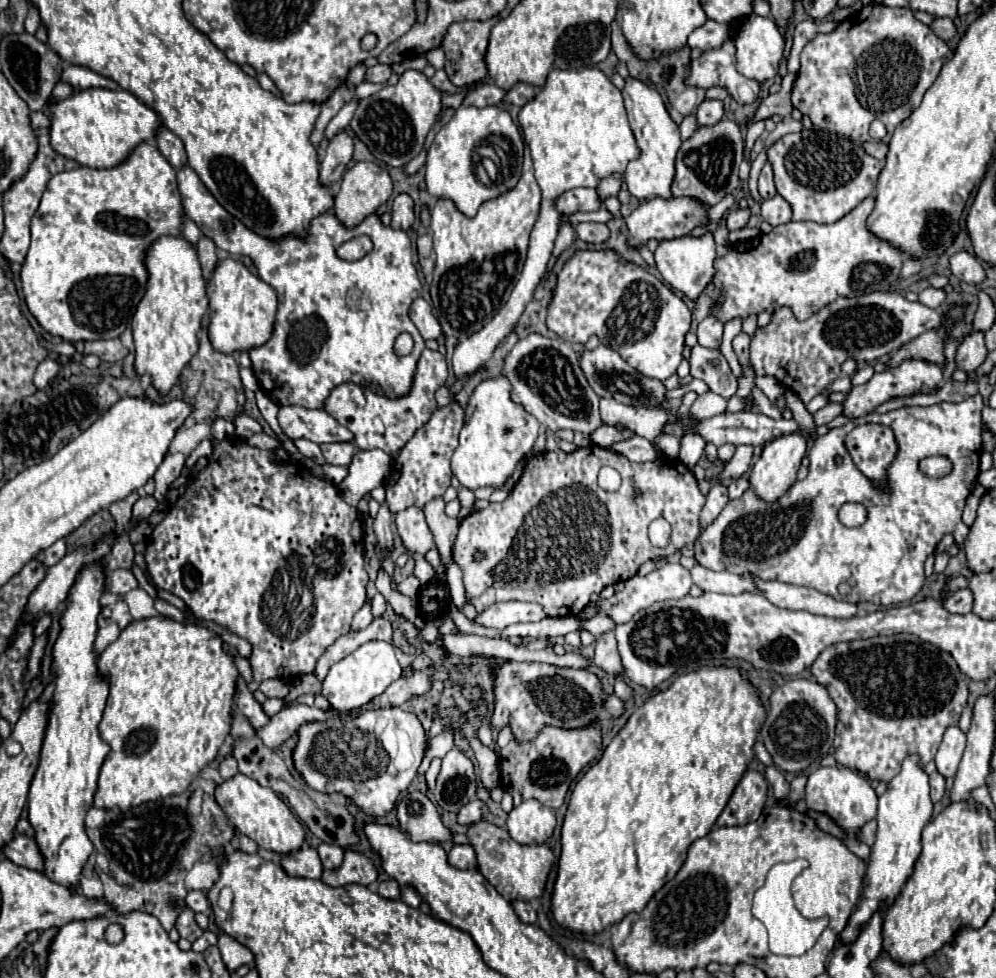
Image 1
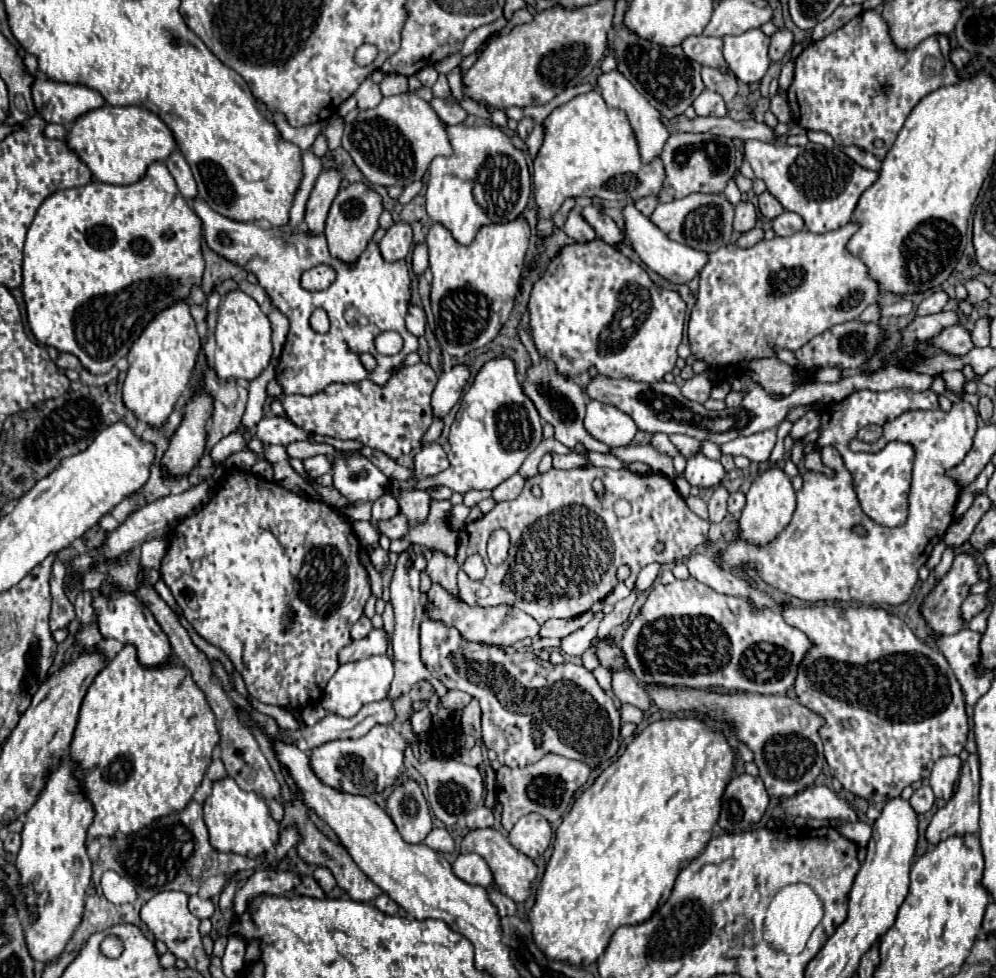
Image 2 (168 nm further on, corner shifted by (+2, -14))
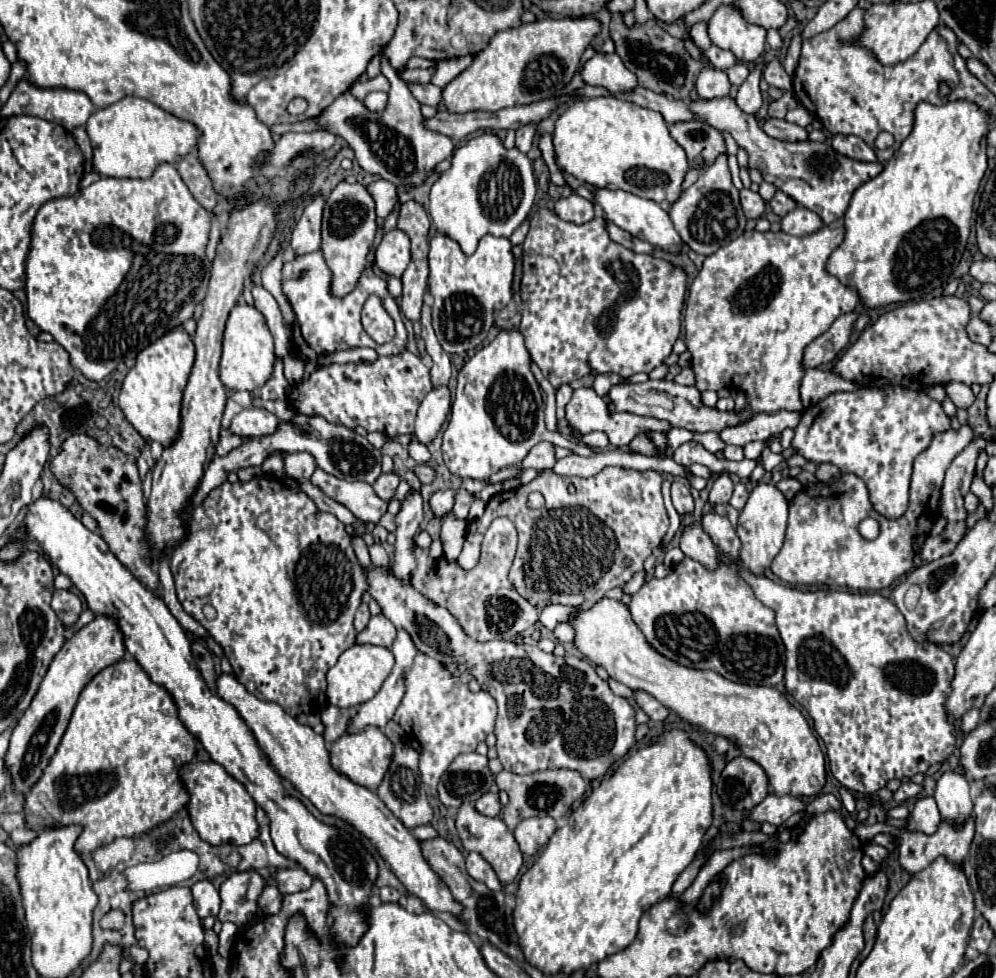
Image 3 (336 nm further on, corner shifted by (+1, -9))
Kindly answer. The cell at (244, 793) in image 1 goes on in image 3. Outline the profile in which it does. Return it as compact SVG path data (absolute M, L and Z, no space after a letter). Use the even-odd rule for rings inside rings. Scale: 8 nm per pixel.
M213 760L191 762L181 768L179 780L183 782L185 790L189 792L187 810L189 810L191 822L205 842L213 846L225 844L225 842L241 846L241 844L249 844L257 836L257 830L259 830L255 822L257 806L253 798L249 796L249 792L245 790L245 786L241 786L241 782L231 778L223 766L219 766Z

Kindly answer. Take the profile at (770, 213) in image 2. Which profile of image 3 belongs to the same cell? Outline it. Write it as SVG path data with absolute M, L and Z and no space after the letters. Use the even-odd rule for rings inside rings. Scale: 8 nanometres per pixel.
M777 190L777 194L775 194L773 200L771 200L771 208L773 208L773 212L775 212L777 216L783 218L787 212L791 212L793 208L797 208L797 202L795 202L793 198L789 198L785 192Z

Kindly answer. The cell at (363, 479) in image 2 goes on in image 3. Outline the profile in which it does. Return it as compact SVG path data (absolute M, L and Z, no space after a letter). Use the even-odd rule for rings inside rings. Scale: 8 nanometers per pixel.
M295 414L291 422L279 422L279 426L273 434L249 438L239 448L231 450L227 456L215 458L209 464L209 468L205 470L199 490L193 496L193 506L197 506L197 502L201 502L201 498L205 498L205 494L209 494L213 488L221 486L227 480L229 472L237 472L237 470L249 468L249 466L261 466L263 460L269 458L273 452L279 452L283 456L293 454L293 452L309 452L321 470L325 470L327 474L333 474L341 480L347 480L347 482L363 480L363 482L373 484L377 480L377 476L381 474L381 450L373 448L365 436L357 434L355 430L351 430L343 424L331 424L321 416Z

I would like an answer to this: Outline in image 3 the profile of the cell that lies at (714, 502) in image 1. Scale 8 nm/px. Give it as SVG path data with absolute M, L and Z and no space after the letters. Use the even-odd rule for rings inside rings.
M723 472L723 474L719 474L719 476L713 480L713 484L711 484L709 502L713 502L715 506L717 506L717 504L727 504L729 498L731 498L731 494L733 494L733 482L731 482L729 474Z

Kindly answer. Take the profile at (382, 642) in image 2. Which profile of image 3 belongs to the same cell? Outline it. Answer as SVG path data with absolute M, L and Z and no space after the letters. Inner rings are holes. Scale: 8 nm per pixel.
M377 614L369 620L367 628L357 634L357 642L361 644L377 644L377 646L391 646L395 642L397 628L385 618L383 614Z

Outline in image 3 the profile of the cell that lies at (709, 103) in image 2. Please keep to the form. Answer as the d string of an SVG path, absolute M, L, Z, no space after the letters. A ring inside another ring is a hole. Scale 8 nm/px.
M707 66L707 68L703 68L701 74L697 76L695 88L697 88L697 94L699 94L701 98L709 100L709 98L727 96L727 94L729 94L729 88L731 88L731 82L729 82L725 70L717 70L717 68L713 68L713 66Z

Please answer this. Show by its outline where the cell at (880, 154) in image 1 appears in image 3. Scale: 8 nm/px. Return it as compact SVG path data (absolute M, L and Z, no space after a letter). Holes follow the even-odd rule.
M833 134L831 136L831 146L835 152L853 158L853 160L863 160L863 162L877 162L875 152L857 136L851 134Z

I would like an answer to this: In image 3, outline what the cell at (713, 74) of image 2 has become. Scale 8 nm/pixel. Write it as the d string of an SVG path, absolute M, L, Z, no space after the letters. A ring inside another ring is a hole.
M739 62L737 66L733 66L733 68L727 70L727 76L729 76L731 84L735 84L735 86L741 86L743 80L747 78L747 74L749 74L749 68L747 68L745 62Z

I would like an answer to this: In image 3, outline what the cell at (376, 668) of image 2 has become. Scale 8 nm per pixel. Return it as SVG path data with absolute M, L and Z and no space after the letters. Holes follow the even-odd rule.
M353 644L339 656L337 664L327 672L329 702L339 708L351 708L359 706L361 702L367 702L369 698L373 698L373 694L377 694L381 684L387 680L387 676L393 670L393 664L393 652L389 648L373 644Z

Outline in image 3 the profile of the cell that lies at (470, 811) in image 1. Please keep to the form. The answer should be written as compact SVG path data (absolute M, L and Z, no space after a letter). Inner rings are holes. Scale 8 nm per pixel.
M487 792L483 794L477 802L475 802L475 808L485 814L485 816L497 816L499 810L501 810L501 804L499 804L499 796L493 794L493 792Z

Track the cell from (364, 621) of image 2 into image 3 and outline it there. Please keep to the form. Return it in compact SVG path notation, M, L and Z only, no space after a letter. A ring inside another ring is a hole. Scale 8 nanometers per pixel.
M361 604L361 606L359 606L359 610L357 610L357 614L355 614L355 630L357 630L357 632L361 632L361 630L367 626L369 618L371 618L371 614L369 614L367 604Z

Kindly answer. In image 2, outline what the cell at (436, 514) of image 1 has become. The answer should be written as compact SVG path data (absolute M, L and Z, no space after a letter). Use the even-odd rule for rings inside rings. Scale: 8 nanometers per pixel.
M404 491L398 499L398 505L400 505L400 511L408 517L408 523L416 527L428 519L430 501L432 497L428 491Z

